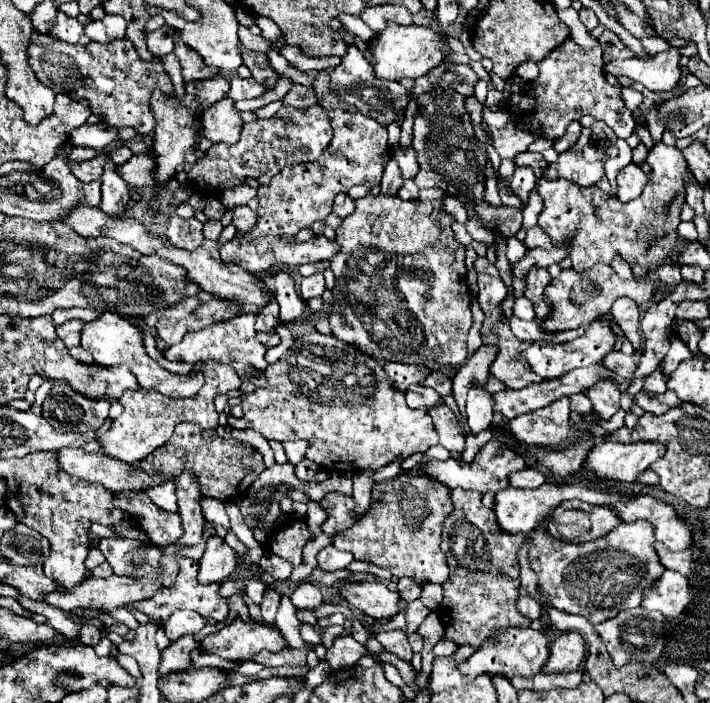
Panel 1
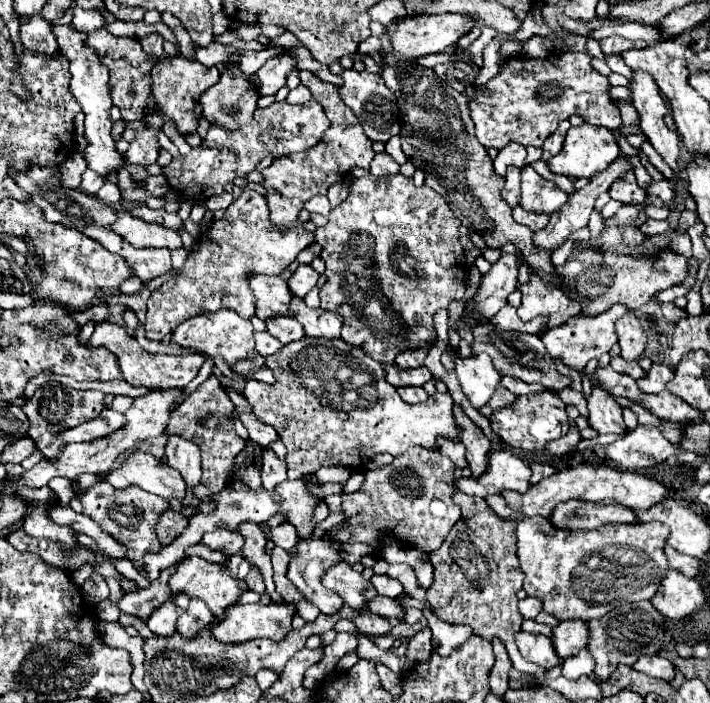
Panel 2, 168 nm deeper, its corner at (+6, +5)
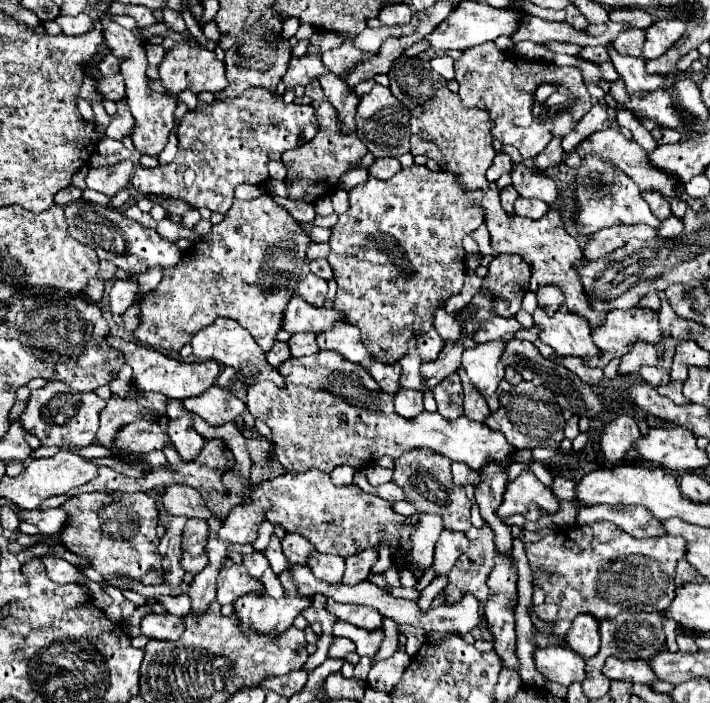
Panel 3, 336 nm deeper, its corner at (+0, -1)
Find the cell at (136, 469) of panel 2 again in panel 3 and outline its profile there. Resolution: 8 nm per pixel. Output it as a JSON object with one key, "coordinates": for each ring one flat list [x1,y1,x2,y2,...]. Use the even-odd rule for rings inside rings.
{"coordinates":[[170,485,170,487,166,487,166,493,160,497,162,497,164,505,172,505,174,515,186,515,188,519,212,517,212,511,206,507,200,493,192,491,192,487]]}

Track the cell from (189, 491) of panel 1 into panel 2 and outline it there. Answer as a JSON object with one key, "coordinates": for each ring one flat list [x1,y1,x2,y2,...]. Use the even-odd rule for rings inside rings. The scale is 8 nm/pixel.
{"coordinates":[[170,437,166,445,166,461,170,467,178,469,186,481,186,497,182,501,170,501,170,509,176,513,180,513,184,507,198,509,198,497,194,495,194,487,198,487,202,475,200,447,182,437]]}

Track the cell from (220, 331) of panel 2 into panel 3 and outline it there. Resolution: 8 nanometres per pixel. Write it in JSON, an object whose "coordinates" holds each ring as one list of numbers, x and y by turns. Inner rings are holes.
{"coordinates":[[216,319,216,323,204,327,202,331,198,331,194,337,192,337,192,349,194,349,194,355,200,357,200,359,214,359,218,361,220,365,230,365,236,369,236,375,238,379,242,379,244,383,252,385,256,379,258,381,272,381,276,383,278,387,284,387,284,379,282,375,266,361,266,355,264,351,260,349,260,345,254,341,254,337,240,325,236,323,234,319]]}

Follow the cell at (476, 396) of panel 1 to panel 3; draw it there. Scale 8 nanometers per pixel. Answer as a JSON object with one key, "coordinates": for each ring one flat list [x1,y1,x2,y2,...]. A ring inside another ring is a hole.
{"coordinates":[[504,335,498,341,478,343,472,349,466,349,462,355,462,367,466,369,472,385,486,395,492,395,496,391,498,383,504,379,504,365,500,361,506,343,514,335]]}

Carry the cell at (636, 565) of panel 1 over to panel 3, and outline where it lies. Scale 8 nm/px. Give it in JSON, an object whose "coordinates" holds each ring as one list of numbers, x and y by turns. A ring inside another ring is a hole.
{"coordinates":[[608,521,558,531,536,543,526,543,534,583,546,591,548,603,558,605,560,617,574,619,580,613,592,613,598,621,624,611,668,609,674,599,676,563,684,559,686,551,684,537,636,539]]}

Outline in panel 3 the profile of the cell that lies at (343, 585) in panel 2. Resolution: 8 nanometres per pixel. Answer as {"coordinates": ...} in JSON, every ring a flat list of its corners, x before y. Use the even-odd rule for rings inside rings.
{"coordinates":[[312,551,308,555,306,565,314,573,316,579,322,579,326,583,340,583,344,575,344,559,336,555,324,555,318,551]]}

